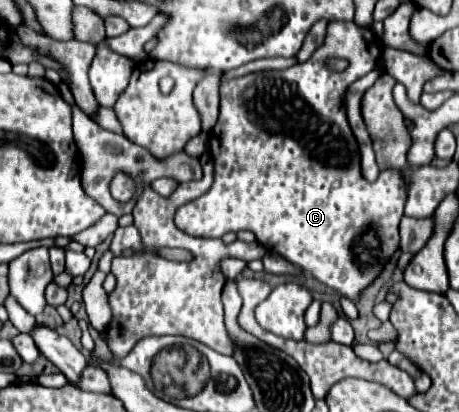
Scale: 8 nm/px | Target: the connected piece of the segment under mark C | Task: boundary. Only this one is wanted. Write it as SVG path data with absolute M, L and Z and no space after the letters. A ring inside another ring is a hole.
M335 22L335 24L329 24L329 28L327 28L327 40L325 40L323 48L319 48L307 62L295 64L295 66L291 66L287 70L281 70L281 72L275 72L275 70L273 72L255 72L255 74L247 74L247 76L237 78L237 80L223 82L221 116L219 116L217 132L213 132L215 182L209 188L209 192L205 192L203 196L199 196L199 198L195 198L195 200L191 200L191 202L187 202L187 204L183 204L179 208L177 226L183 232L187 232L191 236L201 236L201 238L221 238L227 232L251 230L257 236L259 244L263 244L271 252L277 252L277 254L285 256L289 262L293 262L301 270L311 272L319 282L323 282L329 288L337 290L341 296L357 302L361 298L363 290L375 282L375 278L383 272L383 268L389 262L389 258L399 250L399 220L403 216L403 204L405 204L401 170L388 169L382 172L375 182L367 182L363 178L361 168L359 168L359 146L357 146L357 140L355 140L355 136L351 132L351 126L347 122L347 112L345 112L345 106L343 106L343 96L345 96L347 86L374 69L379 56L380 58L382 56L382 48L381 38L371 28L361 28L355 22L351 22L351 24ZM331 58L343 58L343 60L349 62L349 66L343 72L329 70L327 60L331 60Z

